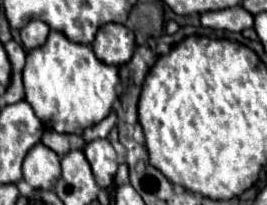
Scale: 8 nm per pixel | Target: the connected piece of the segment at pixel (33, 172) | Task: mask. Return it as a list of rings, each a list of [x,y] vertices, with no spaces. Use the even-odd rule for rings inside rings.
[[[37,143],[23,161],[23,179],[33,189],[55,189],[57,179],[61,177],[59,155],[45,145]]]

